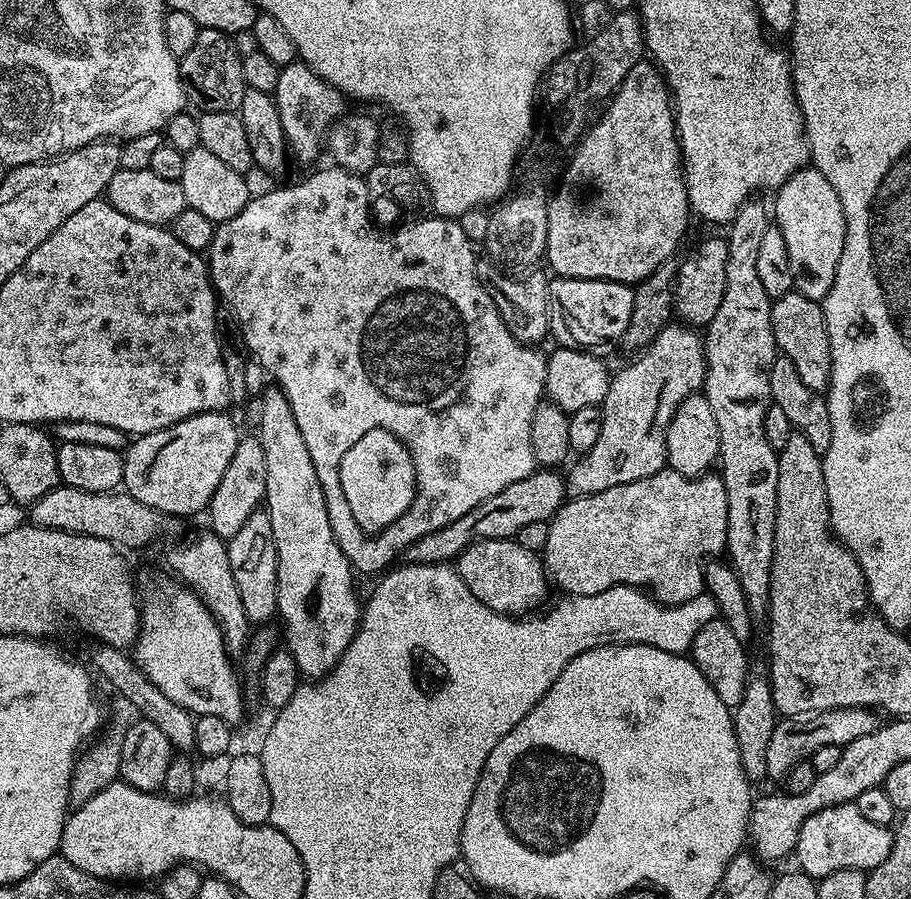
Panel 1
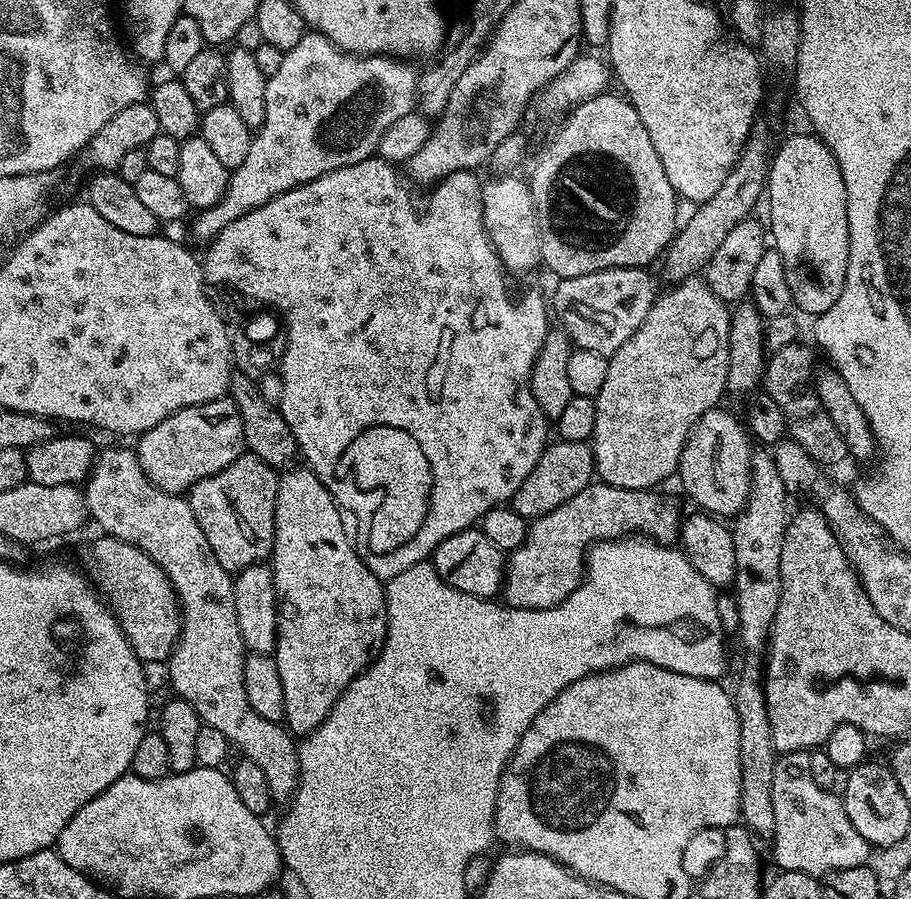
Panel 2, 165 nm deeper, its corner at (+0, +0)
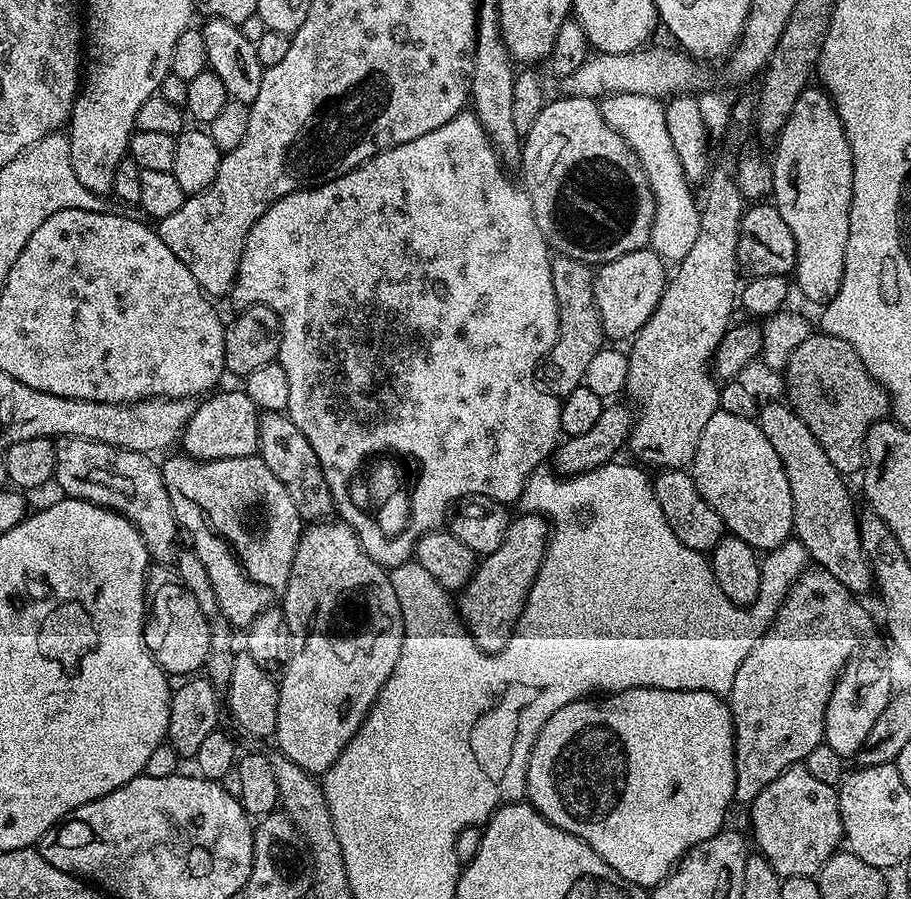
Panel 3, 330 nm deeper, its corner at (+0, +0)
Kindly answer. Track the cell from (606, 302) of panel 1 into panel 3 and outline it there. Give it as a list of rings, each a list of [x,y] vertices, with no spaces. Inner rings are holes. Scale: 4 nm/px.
[[[647,247],[634,250],[630,254],[622,254],[622,258],[618,258],[617,260],[611,260],[610,262],[601,264],[595,269],[594,302],[598,306],[598,314],[600,315],[600,321],[602,322],[602,330],[604,331],[605,337],[607,337],[609,341],[620,342],[616,340],[624,339],[624,341],[627,341],[629,338],[635,336],[636,333],[640,331],[641,326],[643,326],[643,324],[645,324],[646,321],[652,317],[652,315],[654,314],[654,310],[658,306],[658,302],[660,301],[660,299],[662,298],[662,294],[664,293],[664,285],[666,283],[666,272],[664,276],[664,268],[666,268],[665,261],[661,260],[660,255],[657,252],[653,252],[651,247]]]

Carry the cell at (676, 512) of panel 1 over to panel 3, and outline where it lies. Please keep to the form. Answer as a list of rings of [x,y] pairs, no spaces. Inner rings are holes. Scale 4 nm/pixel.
[[[525,512],[517,517],[509,523],[502,546],[477,563],[476,573],[459,593],[460,600],[458,596],[458,615],[483,652],[500,652],[506,646],[548,549],[549,521],[535,512]]]

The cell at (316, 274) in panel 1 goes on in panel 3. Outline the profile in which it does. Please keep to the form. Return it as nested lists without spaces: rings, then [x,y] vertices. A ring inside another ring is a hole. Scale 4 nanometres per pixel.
[[[465,110],[460,112],[450,122],[446,122],[446,126],[438,126],[438,130],[430,130],[430,134],[422,134],[422,138],[414,138],[414,142],[402,142],[393,148],[387,148],[385,152],[378,153],[374,158],[370,158],[366,163],[360,164],[354,170],[350,170],[346,174],[342,174],[338,178],[334,178],[325,184],[319,184],[316,188],[301,188],[298,192],[291,192],[282,198],[278,198],[278,202],[274,202],[266,210],[266,214],[262,214],[262,218],[258,218],[258,222],[254,222],[254,226],[248,232],[248,237],[244,240],[244,249],[240,255],[238,262],[238,270],[236,271],[236,281],[232,284],[230,293],[231,299],[244,300],[245,305],[264,304],[270,310],[274,310],[274,314],[278,314],[280,319],[280,347],[282,349],[282,359],[279,361],[282,370],[286,370],[286,379],[290,386],[290,402],[288,403],[287,417],[294,422],[294,426],[298,426],[298,430],[302,430],[302,434],[306,434],[306,442],[310,442],[310,446],[314,446],[314,454],[318,454],[318,462],[322,466],[322,474],[326,478],[326,486],[330,486],[330,494],[332,502],[337,513],[341,510],[352,510],[352,506],[346,500],[344,494],[344,480],[348,480],[348,476],[354,472],[354,468],[360,462],[360,456],[372,450],[380,450],[382,446],[396,446],[398,450],[406,450],[414,456],[418,456],[424,462],[424,478],[418,484],[416,496],[414,496],[414,520],[412,520],[412,530],[410,534],[402,534],[402,528],[390,528],[390,534],[384,536],[380,532],[376,532],[376,528],[372,528],[376,522],[372,522],[372,518],[368,516],[354,516],[349,526],[356,537],[359,538],[361,546],[366,550],[366,554],[370,558],[374,558],[374,562],[378,562],[385,568],[391,570],[400,564],[409,563],[410,557],[416,551],[416,544],[428,532],[433,531],[437,527],[436,524],[445,519],[446,513],[450,506],[455,505],[457,501],[465,496],[485,496],[486,498],[494,498],[498,502],[511,505],[513,502],[519,501],[520,495],[524,493],[524,487],[529,476],[541,467],[540,464],[544,459],[551,457],[555,453],[558,445],[562,440],[560,430],[560,400],[548,393],[538,383],[538,369],[541,367],[542,361],[547,357],[548,352],[554,346],[554,342],[558,338],[558,298],[554,298],[554,282],[550,278],[550,270],[552,269],[552,256],[548,244],[544,241],[542,230],[538,230],[538,222],[532,213],[532,203],[527,192],[519,183],[516,184],[507,176],[505,165],[502,163],[499,156],[496,154],[496,149],[488,141],[486,130],[482,130],[480,119],[476,117],[475,111]]]

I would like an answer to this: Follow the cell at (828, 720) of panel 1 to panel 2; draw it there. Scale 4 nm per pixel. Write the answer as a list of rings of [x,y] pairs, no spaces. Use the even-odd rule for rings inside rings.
[[[811,751],[786,752],[776,757],[774,766],[774,834],[770,838],[772,856],[776,859],[777,869],[785,872],[801,872],[817,878],[823,878],[829,872],[850,870],[854,866],[868,864],[870,846],[858,830],[854,830],[854,822],[846,818],[844,801],[835,791],[827,792],[810,778],[808,763]]]

